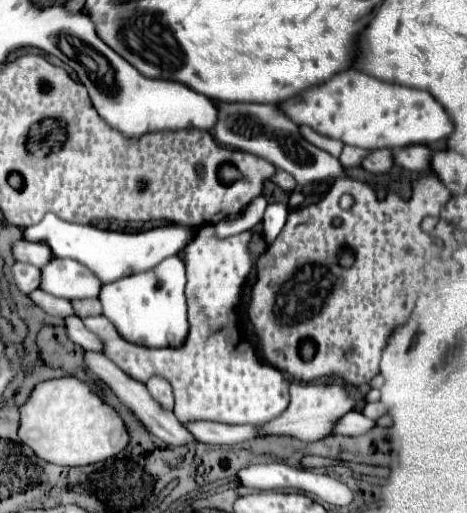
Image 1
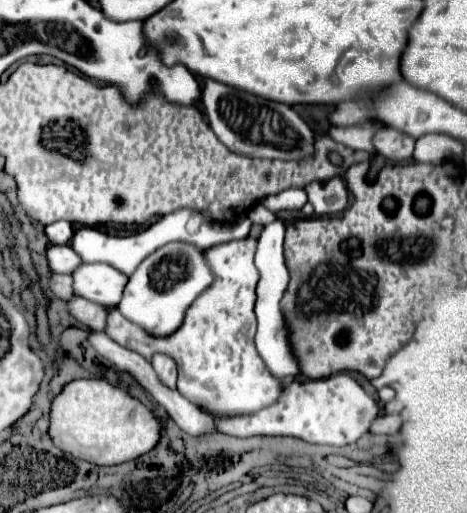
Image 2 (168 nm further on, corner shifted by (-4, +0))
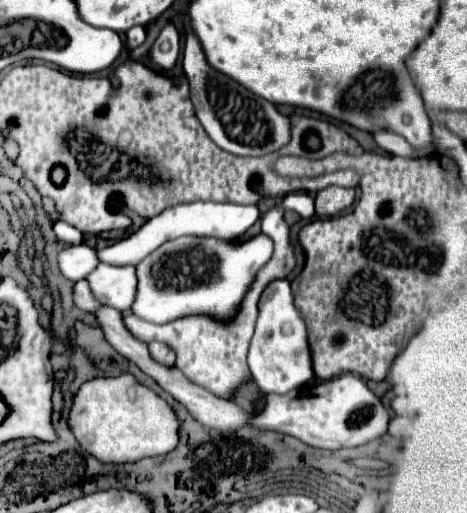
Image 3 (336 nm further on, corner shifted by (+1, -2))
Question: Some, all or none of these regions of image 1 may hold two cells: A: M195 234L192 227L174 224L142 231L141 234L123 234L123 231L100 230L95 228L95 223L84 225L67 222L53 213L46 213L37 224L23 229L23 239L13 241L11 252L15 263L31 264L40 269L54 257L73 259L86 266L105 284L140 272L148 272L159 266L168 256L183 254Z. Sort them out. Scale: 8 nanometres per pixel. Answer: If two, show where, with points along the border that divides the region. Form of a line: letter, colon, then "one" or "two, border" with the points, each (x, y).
A: two, border (23, 239), (45, 243), (54, 256)

